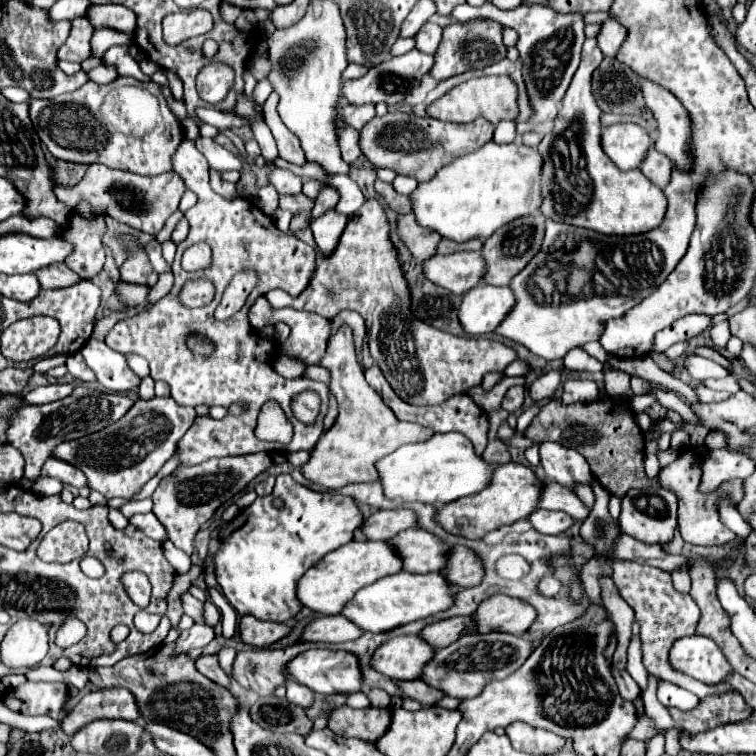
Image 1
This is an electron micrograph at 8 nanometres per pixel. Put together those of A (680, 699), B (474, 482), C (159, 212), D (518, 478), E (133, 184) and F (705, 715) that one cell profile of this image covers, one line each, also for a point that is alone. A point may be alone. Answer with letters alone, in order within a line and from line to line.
A
B
C E
D
F

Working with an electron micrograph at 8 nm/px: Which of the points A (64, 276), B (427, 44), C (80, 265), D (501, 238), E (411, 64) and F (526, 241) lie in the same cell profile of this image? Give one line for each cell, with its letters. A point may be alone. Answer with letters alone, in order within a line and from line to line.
A
B
C
D F
E

